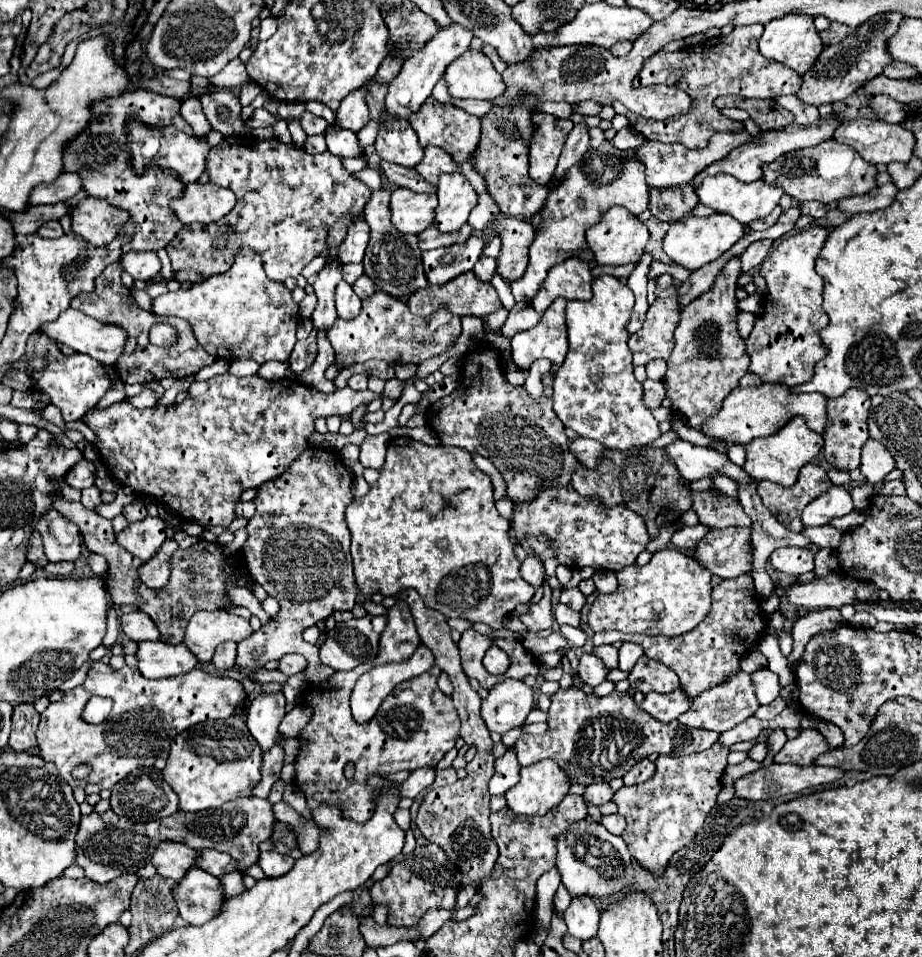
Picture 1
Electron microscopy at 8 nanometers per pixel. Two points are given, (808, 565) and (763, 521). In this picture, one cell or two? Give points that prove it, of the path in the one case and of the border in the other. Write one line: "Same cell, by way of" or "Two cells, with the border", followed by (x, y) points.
Two cells, with the border (769, 561), (770, 555), (776, 549), (782, 547), (796, 546), (809, 548)

